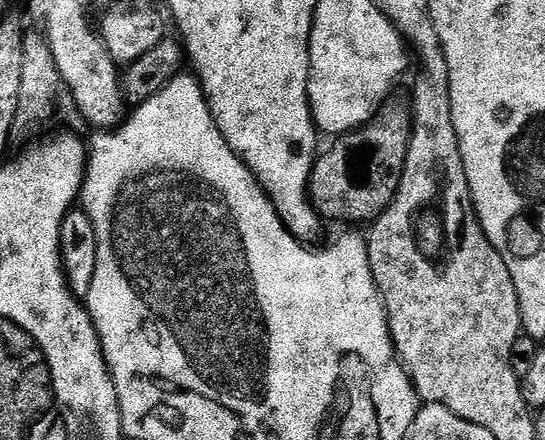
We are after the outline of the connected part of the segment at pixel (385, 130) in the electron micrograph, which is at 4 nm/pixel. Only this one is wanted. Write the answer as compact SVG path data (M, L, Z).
M381 113L370 125L337 139L338 142L326 155L319 157L311 168L309 198L314 209L327 222L373 223L390 207L400 188L402 173L410 147L411 127L398 114Z

